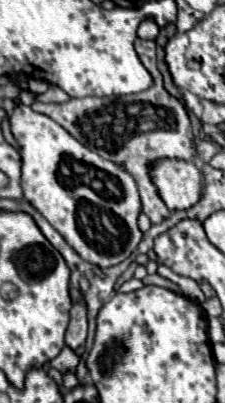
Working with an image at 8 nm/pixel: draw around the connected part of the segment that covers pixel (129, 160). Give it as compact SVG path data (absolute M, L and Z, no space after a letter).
M137 38L135 50L143 66L153 76L153 86L149 90L131 94L131 96L71 98L65 104L43 104L41 102L43 106L41 112L53 118L57 124L61 124L71 136L75 136L87 148L95 150L99 156L125 164L127 170L137 180L141 202L143 202L143 212L149 216L151 224L161 224L161 220L169 218L171 210L165 208L165 202L161 200L157 186L153 184L153 178L149 176L149 172L157 160L165 160L165 158L191 162L197 156L197 146L193 144L193 138L187 136L191 128L191 120L189 120L185 106L177 98L173 98L163 86L163 76L157 68L155 42Z

